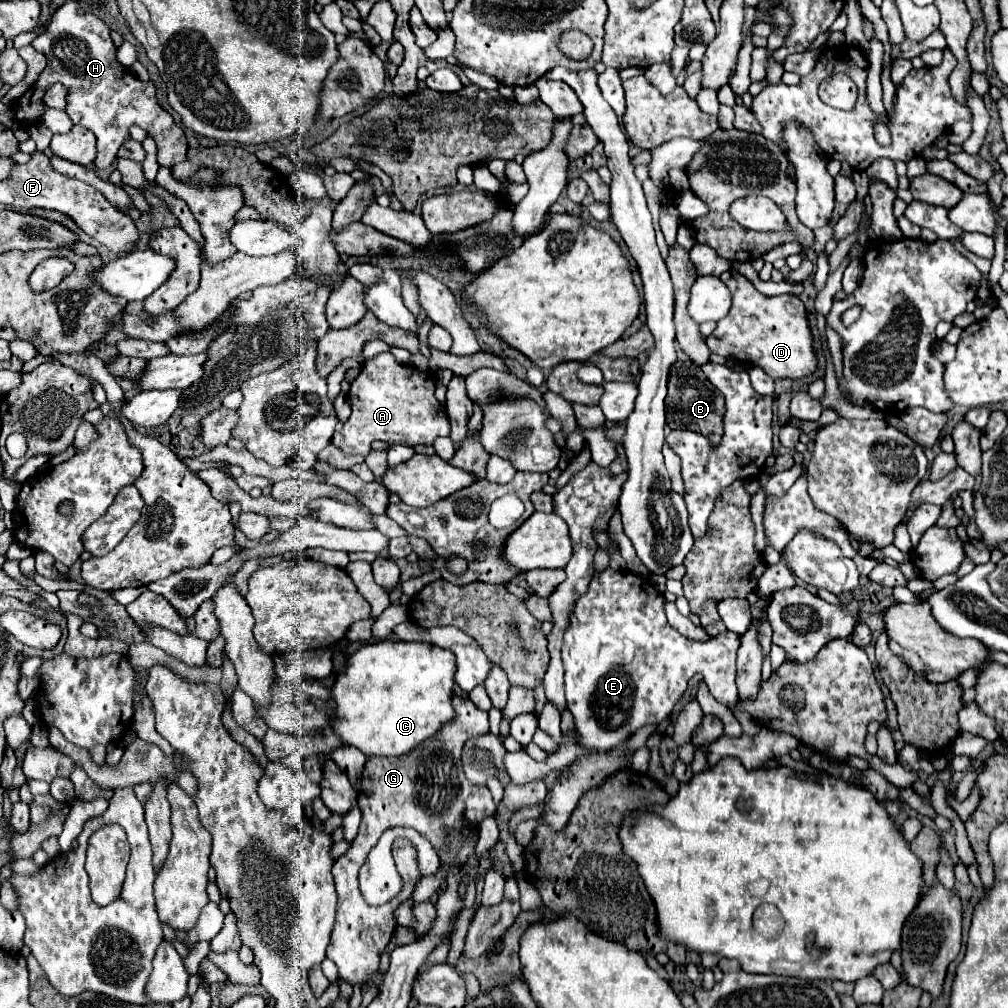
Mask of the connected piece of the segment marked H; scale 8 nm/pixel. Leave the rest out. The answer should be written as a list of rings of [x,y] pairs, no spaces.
[[[68,2],[56,10],[46,34],[36,36],[36,40],[32,40],[32,46],[46,56],[46,68],[32,84],[32,88],[14,102],[16,120],[22,128],[38,124],[46,108],[46,90],[52,84],[62,82],[70,90],[66,104],[70,120],[92,130],[98,138],[98,156],[94,160],[98,168],[108,168],[116,160],[118,148],[124,140],[130,138],[128,128],[132,124],[138,124],[156,140],[160,166],[172,168],[174,164],[186,160],[188,142],[184,130],[176,126],[170,112],[166,112],[156,102],[154,86],[150,82],[140,82],[132,72],[126,72],[118,64],[116,48],[110,40],[110,28],[102,20],[92,14],[84,14],[78,4]]]

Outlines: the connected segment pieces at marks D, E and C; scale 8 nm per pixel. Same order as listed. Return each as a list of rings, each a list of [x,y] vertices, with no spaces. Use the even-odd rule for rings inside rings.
[[[726,270],[720,280],[730,288],[734,300],[728,316],[718,322],[716,330],[706,340],[712,354],[734,356],[734,360],[742,364],[758,364],[770,378],[802,380],[816,372],[818,356],[814,352],[814,336],[804,302],[798,296],[764,296],[736,270]]]
[[[606,568],[600,574],[600,582],[590,584],[588,592],[576,602],[570,628],[564,634],[562,662],[566,706],[574,716],[582,748],[608,752],[638,728],[660,724],[686,692],[686,684],[696,672],[704,676],[710,694],[730,708],[744,734],[756,736],[760,732],[750,714],[736,710],[738,692],[734,678],[740,634],[722,632],[706,642],[688,640],[668,624],[664,604],[666,598],[648,578],[612,568]]]
[[[384,640],[376,644],[362,646],[352,654],[338,674],[332,686],[332,698],[336,700],[336,710],[332,714],[332,732],[338,734],[344,744],[356,746],[366,756],[402,756],[416,748],[420,742],[432,738],[444,724],[452,722],[454,708],[454,656],[426,642],[402,642]]]

